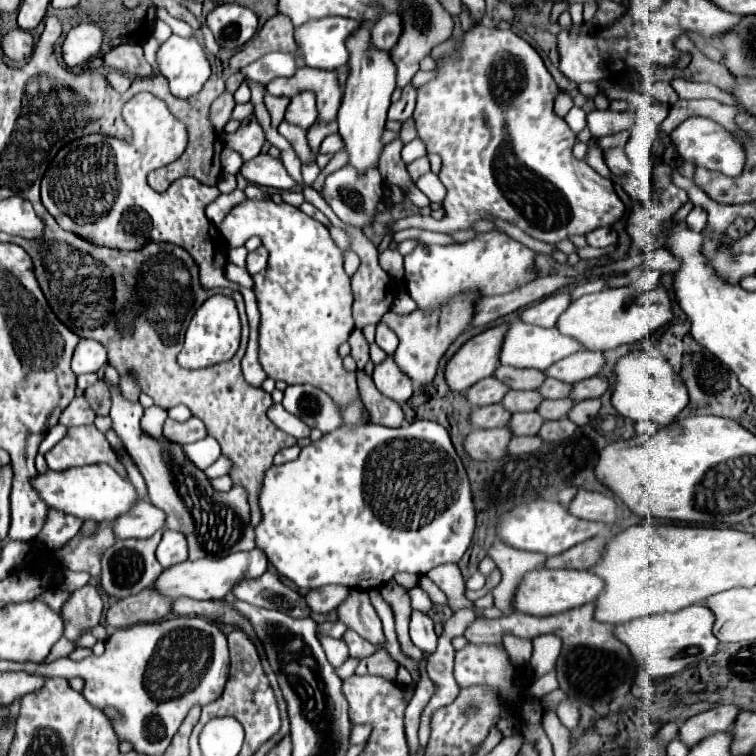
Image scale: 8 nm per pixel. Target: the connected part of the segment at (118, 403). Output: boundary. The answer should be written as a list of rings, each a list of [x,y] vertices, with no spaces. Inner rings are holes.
[[[118,388],[112,392],[112,428],[124,442],[124,448],[134,458],[140,474],[146,480],[148,496],[154,506],[164,510],[166,524],[164,528],[178,530],[188,540],[188,558],[222,558],[232,552],[252,550],[254,544],[254,526],[250,524],[250,508],[244,488],[236,486],[230,492],[214,492],[208,478],[198,470],[182,452],[180,444],[172,444],[166,438],[150,438],[140,430],[140,418],[144,408],[138,402],[128,402],[122,398]]]

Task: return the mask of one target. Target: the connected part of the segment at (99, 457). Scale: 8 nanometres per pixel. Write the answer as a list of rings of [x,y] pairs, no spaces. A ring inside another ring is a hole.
[[[94,424],[76,426],[68,430],[66,438],[60,440],[46,454],[46,462],[52,470],[64,470],[64,468],[88,466],[88,464],[108,464],[126,478],[126,468],[120,464],[116,452]]]

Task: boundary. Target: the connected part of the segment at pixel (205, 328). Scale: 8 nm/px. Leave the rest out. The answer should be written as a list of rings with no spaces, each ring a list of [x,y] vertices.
[[[212,296],[192,316],[177,362],[183,368],[193,370],[208,367],[216,362],[230,360],[236,354],[238,344],[240,344],[240,318],[234,300],[228,296]]]

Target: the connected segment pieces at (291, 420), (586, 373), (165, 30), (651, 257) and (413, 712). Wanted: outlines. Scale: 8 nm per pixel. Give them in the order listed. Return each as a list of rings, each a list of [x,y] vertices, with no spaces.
[[[272,404],[270,410],[268,410],[268,418],[270,418],[280,430],[284,430],[286,434],[290,434],[290,436],[294,436],[294,438],[306,438],[306,436],[310,436],[310,428],[308,428],[300,418],[296,418],[296,416],[290,414],[290,412],[286,412],[282,404]]]
[[[578,350],[576,354],[562,358],[560,362],[556,362],[548,370],[544,370],[544,374],[548,378],[556,378],[556,380],[566,382],[566,384],[576,384],[580,380],[596,376],[598,370],[602,368],[602,364],[604,364],[602,352]]]
[[[157,19],[152,35],[161,43],[165,42],[172,34],[170,27],[163,21]]]
[[[656,248],[644,254],[644,268],[656,270],[660,274],[670,274],[678,270],[678,260],[670,252]]]
[[[426,659],[420,663],[421,678],[416,686],[416,692],[406,708],[406,738],[408,738],[408,744],[410,744],[410,754],[416,752],[418,748],[418,722],[420,722],[420,714],[424,710],[424,706],[430,702],[430,698],[434,696],[436,692],[436,684],[430,680],[426,671]]]

